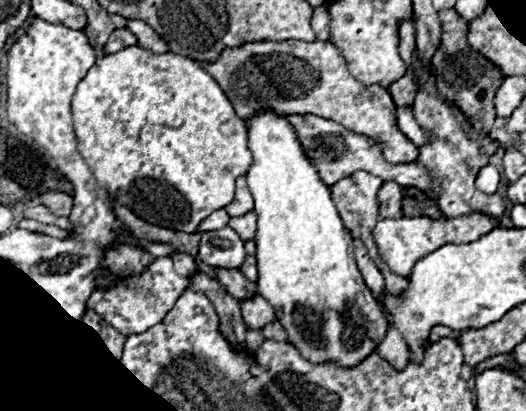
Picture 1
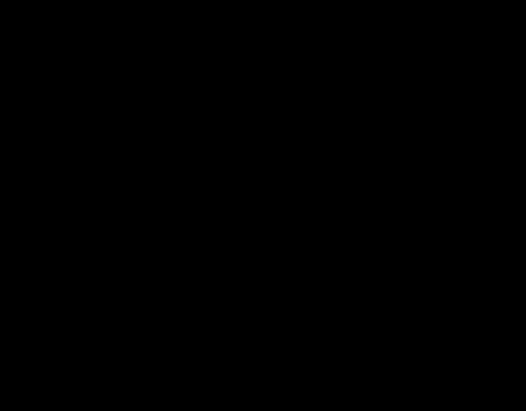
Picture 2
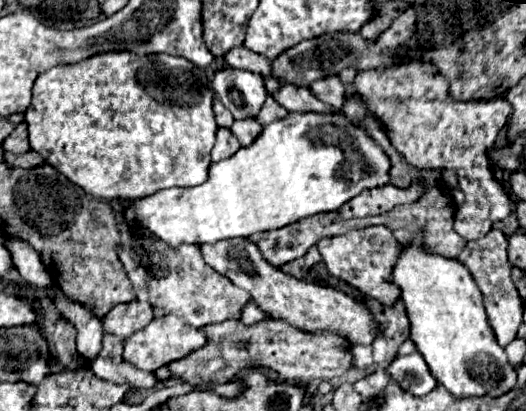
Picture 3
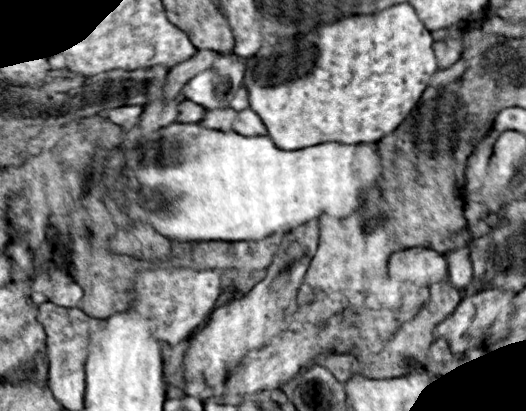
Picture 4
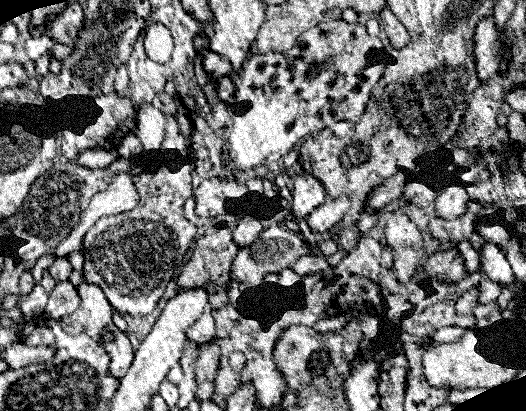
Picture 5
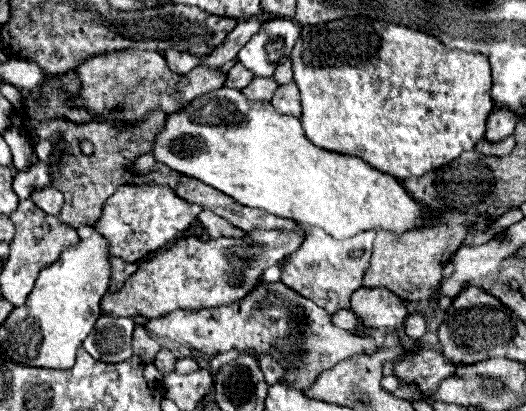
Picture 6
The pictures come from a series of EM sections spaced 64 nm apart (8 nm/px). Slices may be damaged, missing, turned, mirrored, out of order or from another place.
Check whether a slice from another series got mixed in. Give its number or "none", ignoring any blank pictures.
5

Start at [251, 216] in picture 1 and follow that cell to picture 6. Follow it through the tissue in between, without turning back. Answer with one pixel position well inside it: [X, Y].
[260, 89]

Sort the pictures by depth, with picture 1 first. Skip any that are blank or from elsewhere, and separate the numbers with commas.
1, 3, 4, 6

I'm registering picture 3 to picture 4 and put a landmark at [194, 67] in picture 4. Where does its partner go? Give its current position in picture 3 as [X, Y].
[252, 62]

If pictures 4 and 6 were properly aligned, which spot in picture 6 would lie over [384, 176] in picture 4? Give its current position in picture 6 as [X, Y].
[392, 217]

